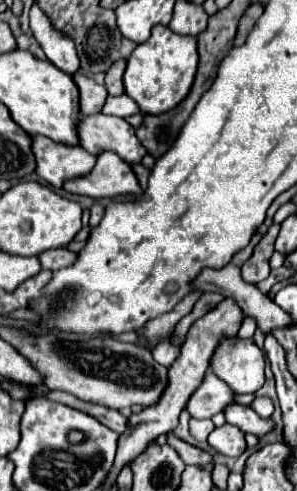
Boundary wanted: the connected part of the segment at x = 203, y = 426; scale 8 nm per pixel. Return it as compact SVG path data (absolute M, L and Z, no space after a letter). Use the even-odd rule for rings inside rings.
M191 418L189 422L189 428L191 428L191 434L197 438L197 440L207 440L207 436L215 430L215 424L211 420L195 420Z

